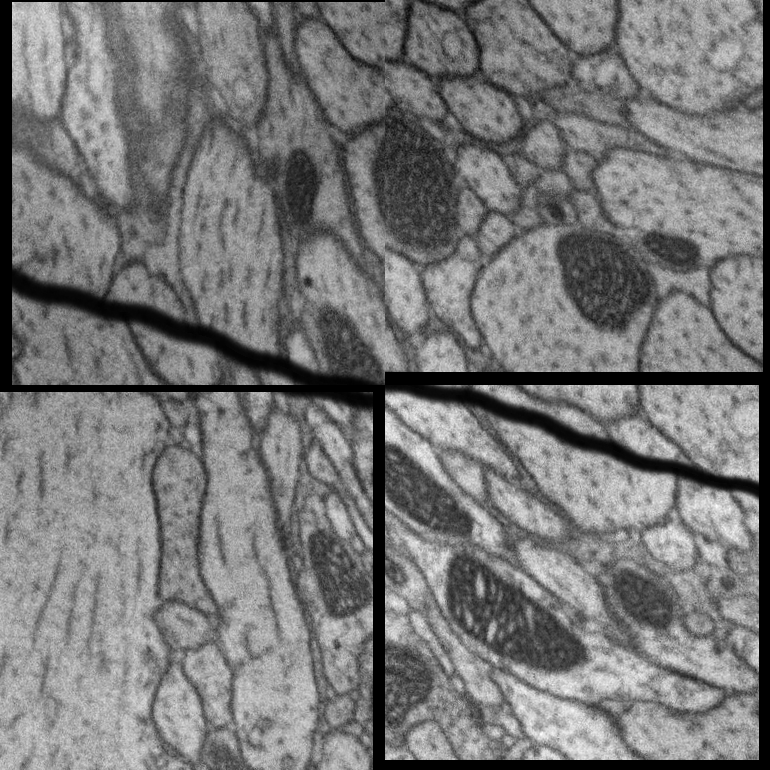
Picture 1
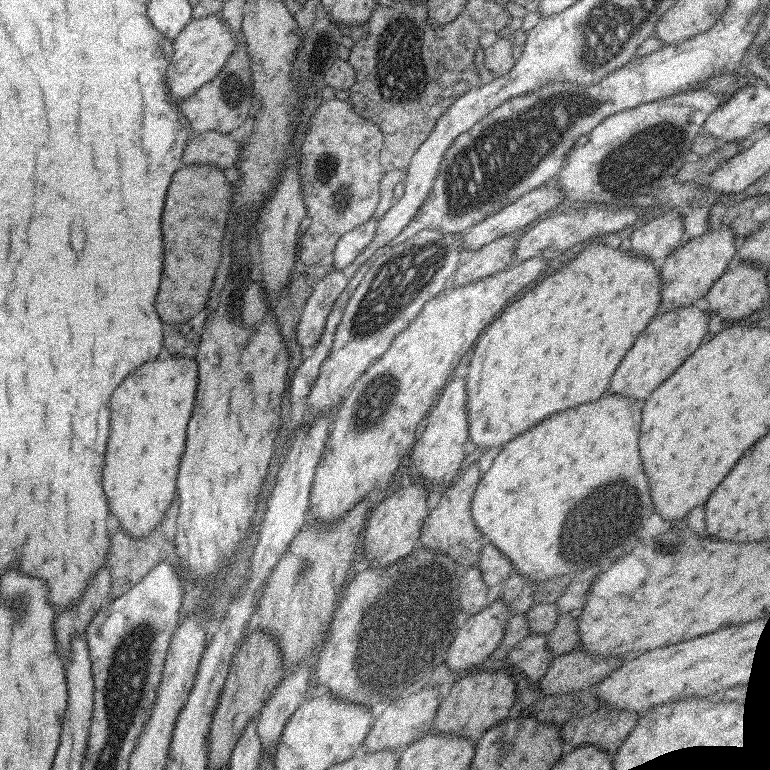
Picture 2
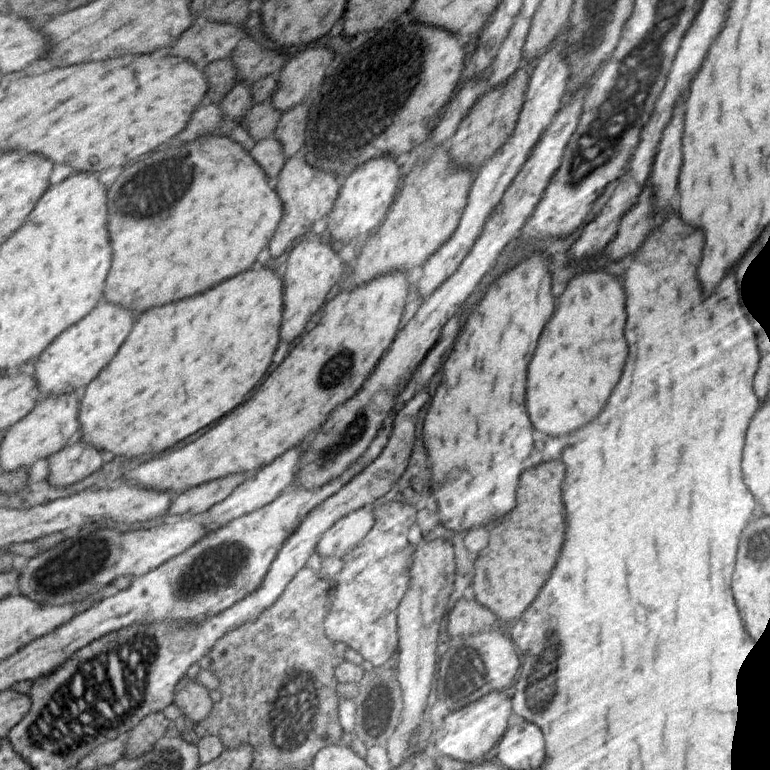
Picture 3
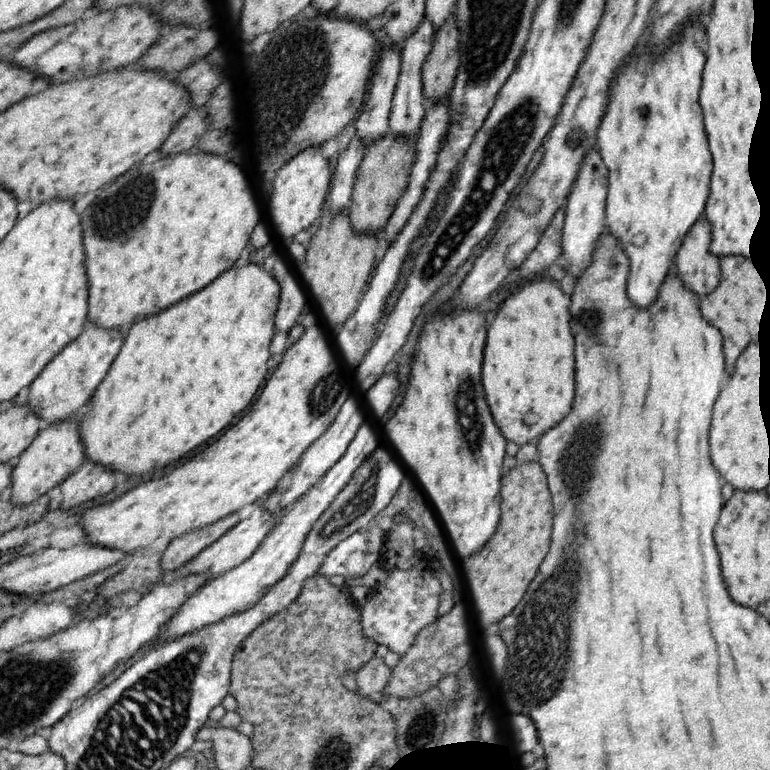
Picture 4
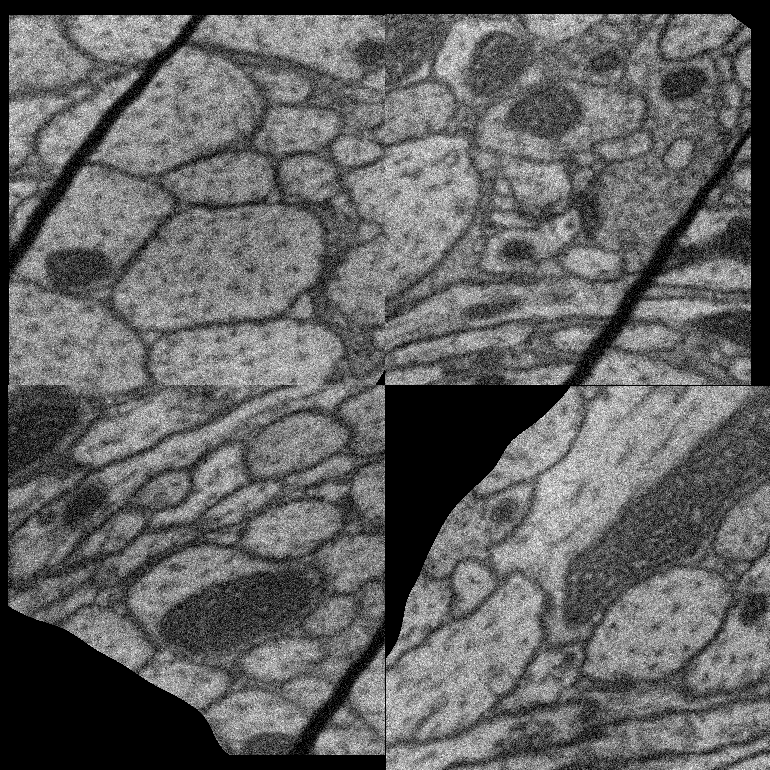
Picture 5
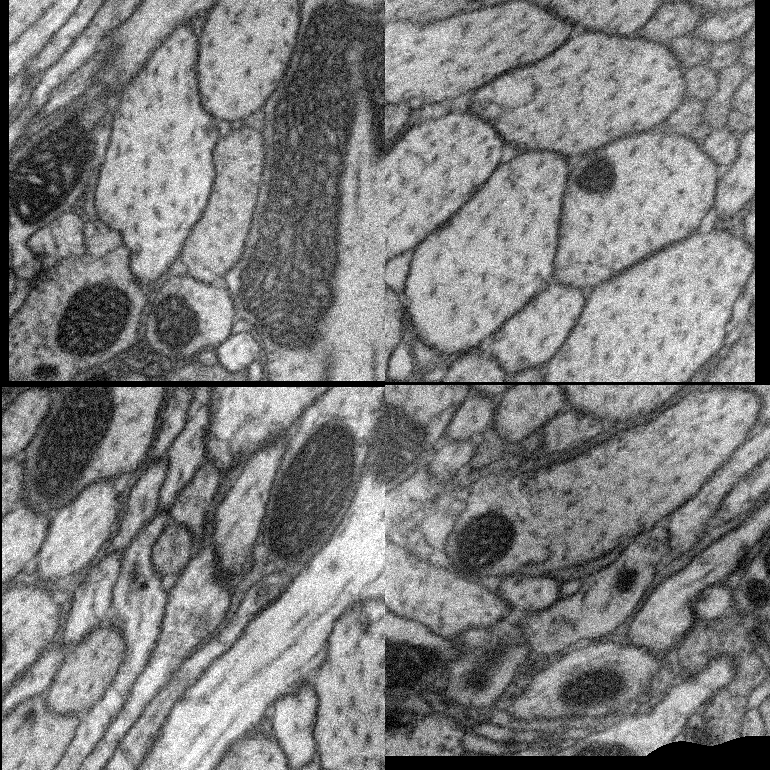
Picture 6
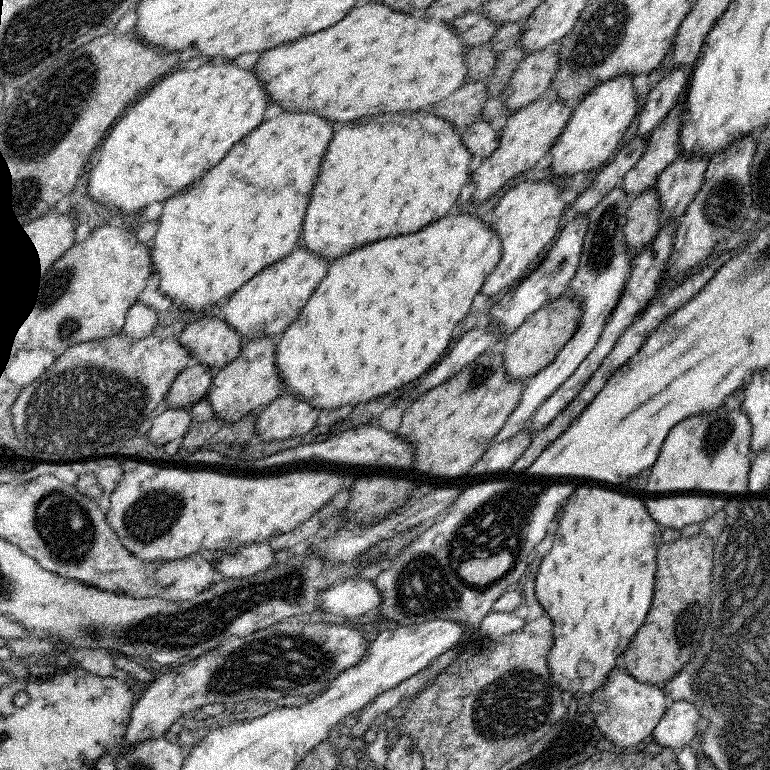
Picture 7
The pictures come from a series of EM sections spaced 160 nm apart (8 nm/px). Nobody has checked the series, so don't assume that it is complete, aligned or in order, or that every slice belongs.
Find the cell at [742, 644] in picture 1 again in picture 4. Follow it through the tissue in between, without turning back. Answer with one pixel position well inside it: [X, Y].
[42, 622]

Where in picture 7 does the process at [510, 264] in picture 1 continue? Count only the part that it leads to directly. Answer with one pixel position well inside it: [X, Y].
[398, 174]

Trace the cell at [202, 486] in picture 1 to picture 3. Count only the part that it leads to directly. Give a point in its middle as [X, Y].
[522, 548]

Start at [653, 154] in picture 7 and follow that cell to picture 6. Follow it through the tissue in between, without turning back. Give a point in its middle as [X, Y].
[186, 450]

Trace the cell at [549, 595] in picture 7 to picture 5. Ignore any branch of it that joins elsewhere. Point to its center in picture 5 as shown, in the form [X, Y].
[413, 201]

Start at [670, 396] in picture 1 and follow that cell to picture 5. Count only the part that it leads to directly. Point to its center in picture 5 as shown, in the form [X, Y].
[206, 263]

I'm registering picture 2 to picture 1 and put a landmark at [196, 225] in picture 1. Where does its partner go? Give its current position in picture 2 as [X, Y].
[194, 586]

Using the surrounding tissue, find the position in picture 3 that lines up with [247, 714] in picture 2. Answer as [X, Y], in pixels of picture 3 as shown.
[507, 50]

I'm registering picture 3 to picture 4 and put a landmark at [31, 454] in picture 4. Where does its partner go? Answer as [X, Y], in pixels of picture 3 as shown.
[47, 397]

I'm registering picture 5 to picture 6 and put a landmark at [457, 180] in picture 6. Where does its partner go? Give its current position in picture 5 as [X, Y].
[178, 359]

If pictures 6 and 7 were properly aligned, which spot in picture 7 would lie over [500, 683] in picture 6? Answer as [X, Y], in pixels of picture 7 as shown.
[168, 653]

